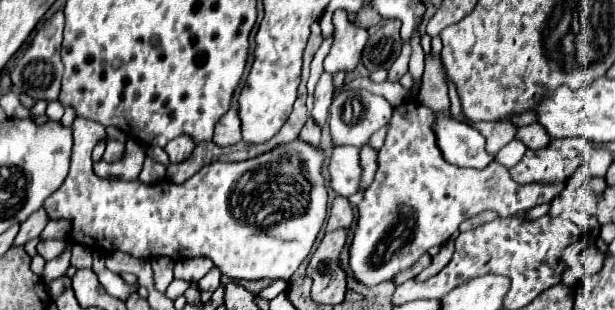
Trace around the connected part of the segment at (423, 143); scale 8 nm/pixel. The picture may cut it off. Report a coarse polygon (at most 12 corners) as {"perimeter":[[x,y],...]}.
{"perimeter":[[393,107],[357,205],[349,269],[373,287],[485,209],[513,217],[565,183],[443,161],[435,115]]}

